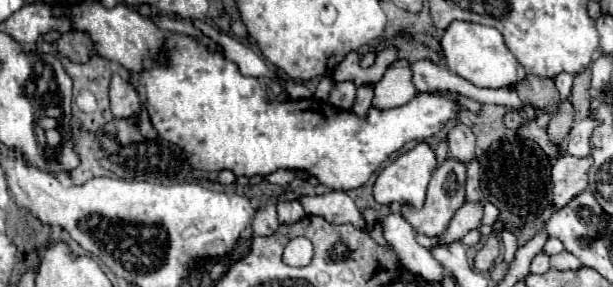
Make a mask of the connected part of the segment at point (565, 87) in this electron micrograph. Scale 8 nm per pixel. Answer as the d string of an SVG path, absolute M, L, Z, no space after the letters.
M560 73L554 78L554 83L559 91L560 99L567 99L569 97L569 93L571 93L571 85L573 85L573 75L569 75L569 73Z

